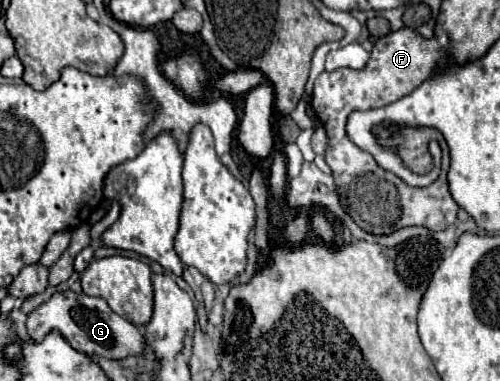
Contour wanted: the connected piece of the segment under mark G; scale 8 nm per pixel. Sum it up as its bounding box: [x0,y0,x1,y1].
[26,291,144,359]

